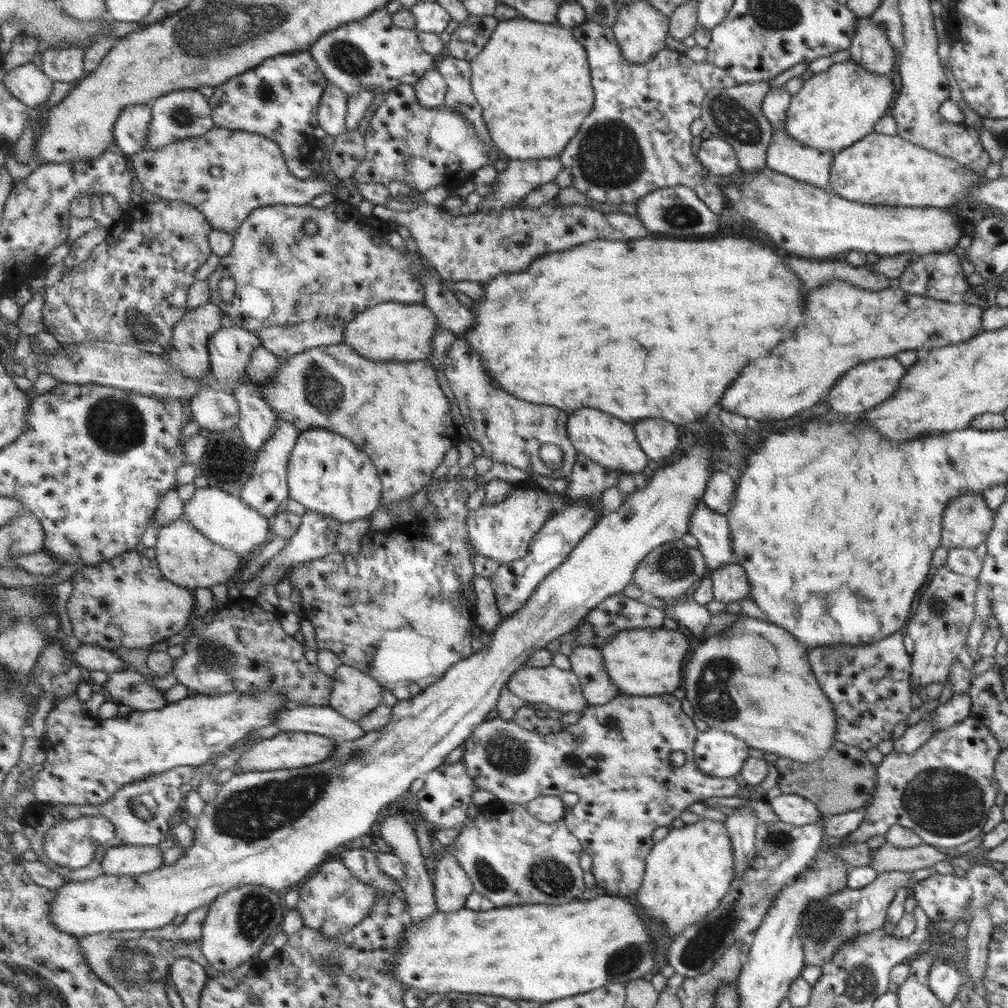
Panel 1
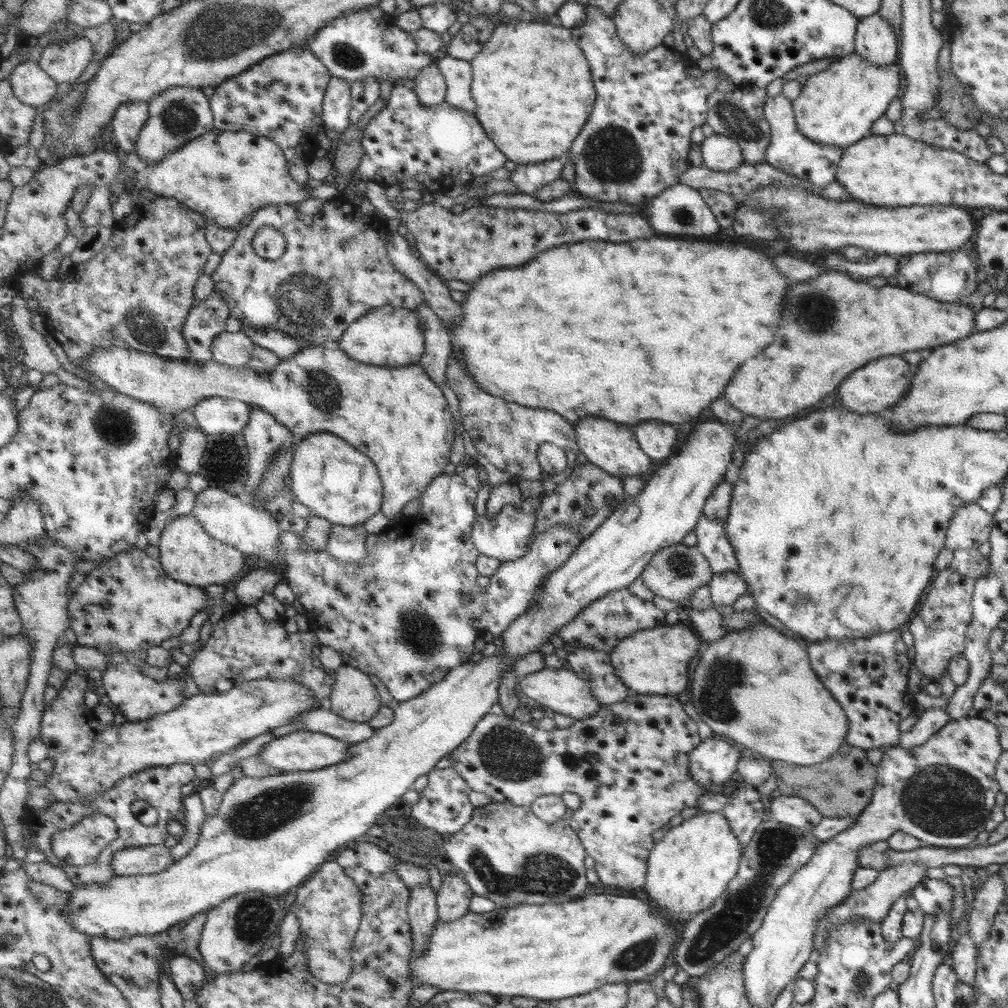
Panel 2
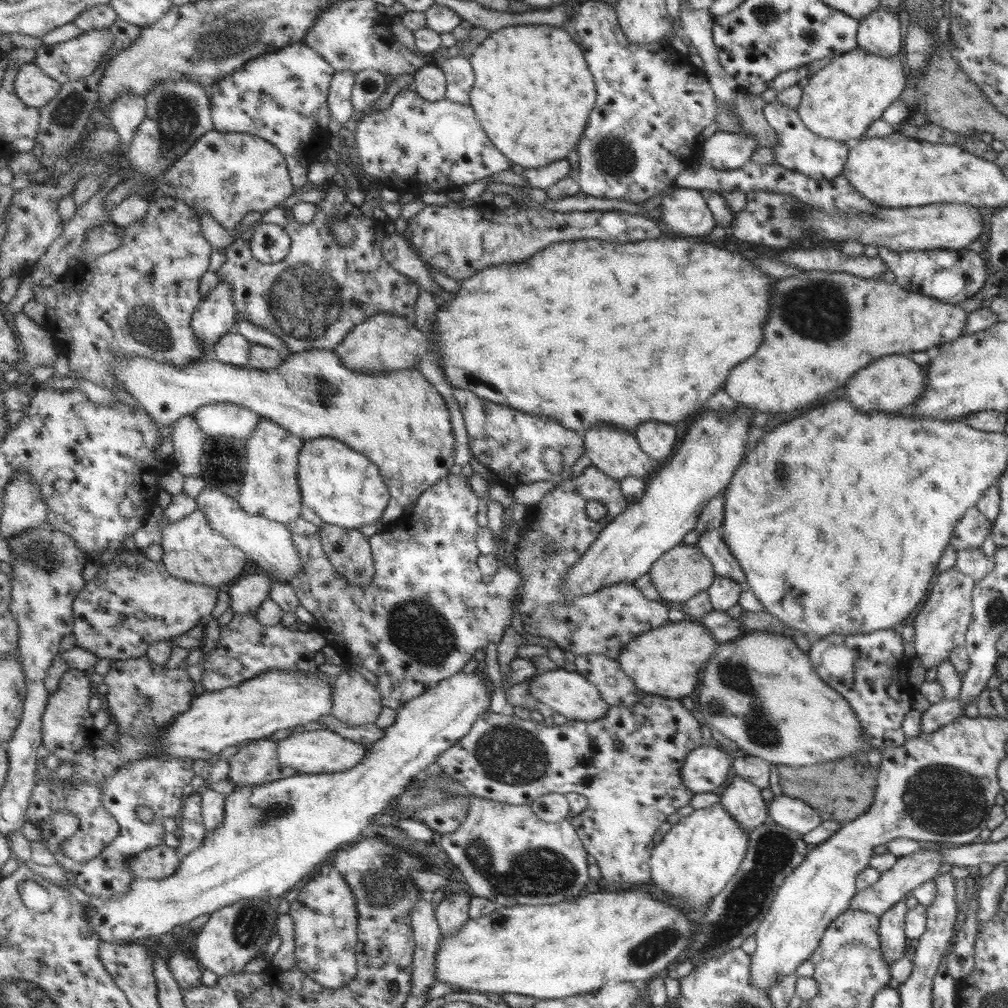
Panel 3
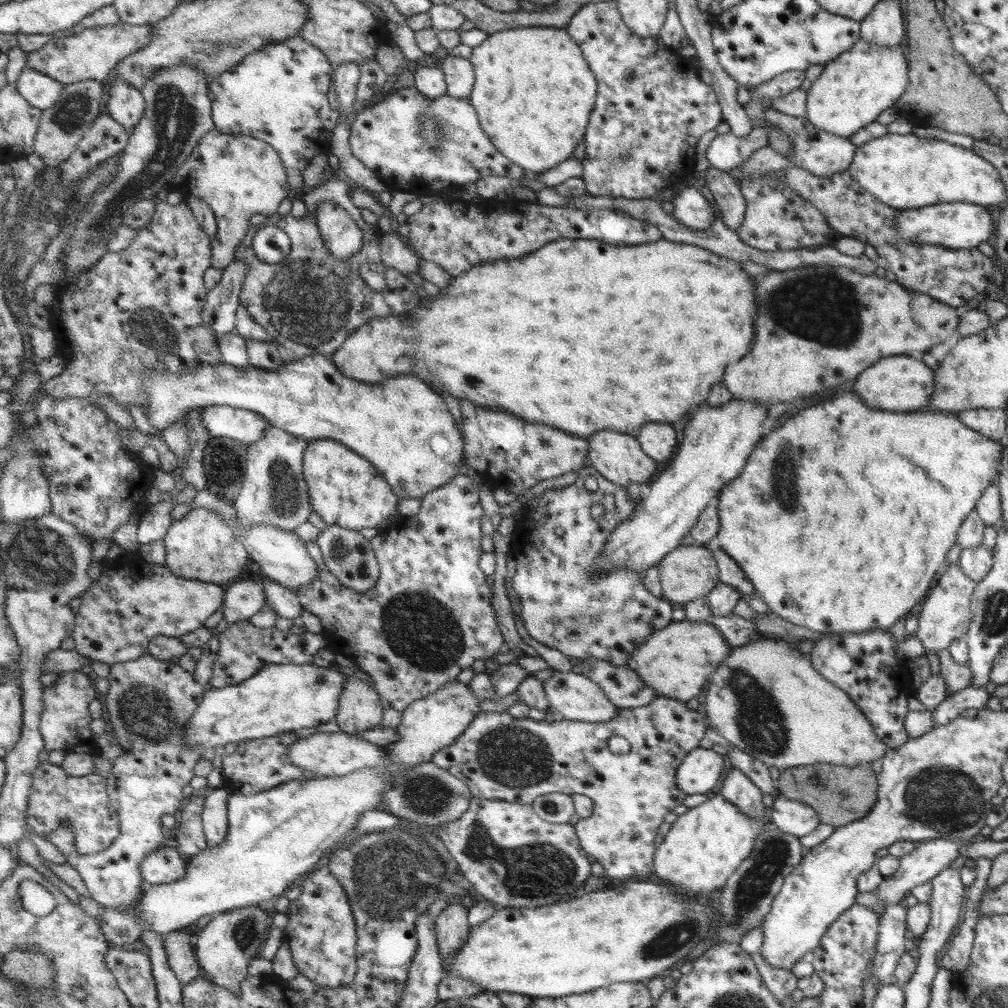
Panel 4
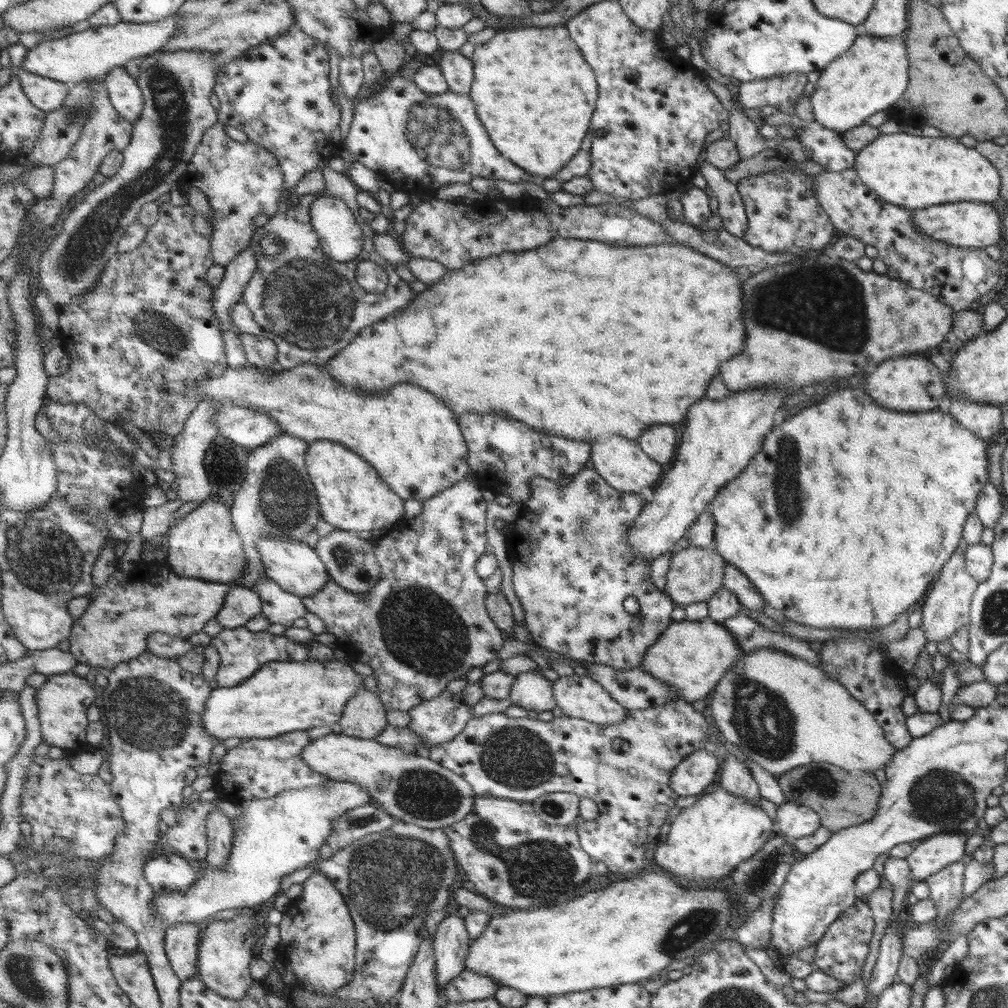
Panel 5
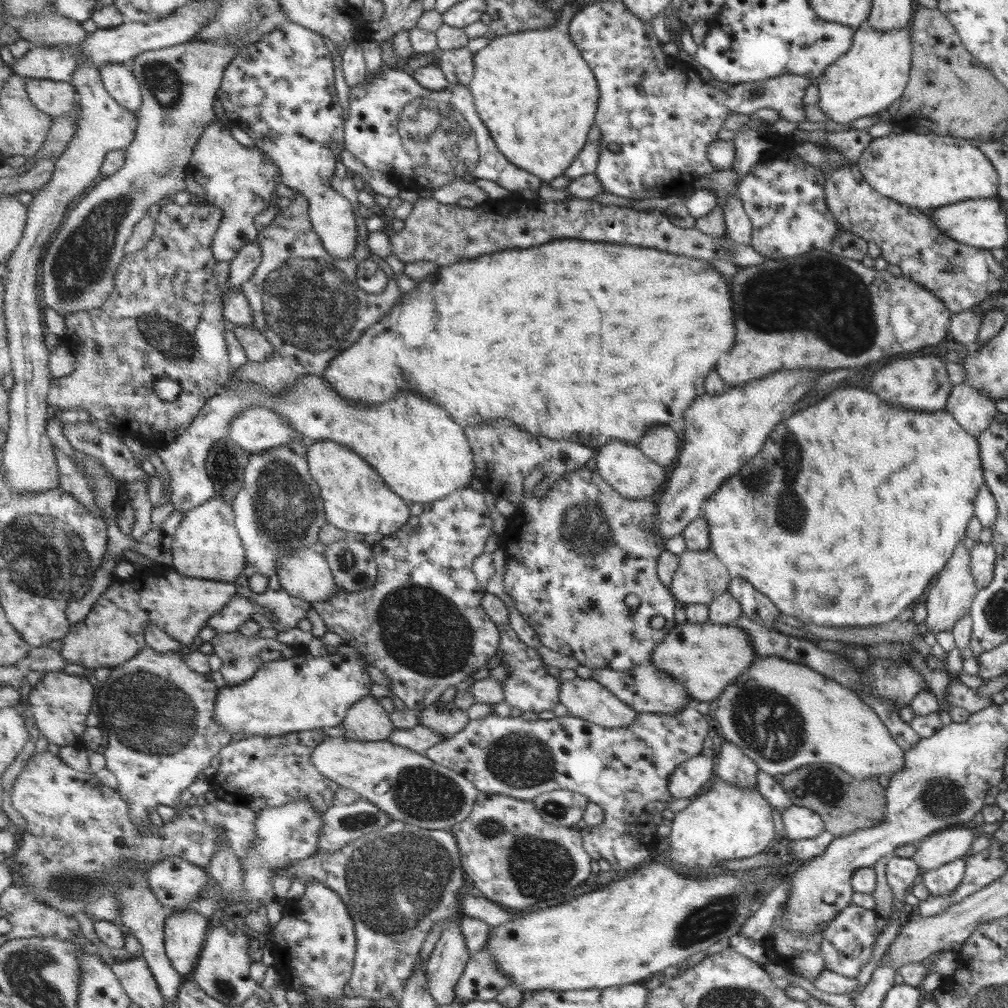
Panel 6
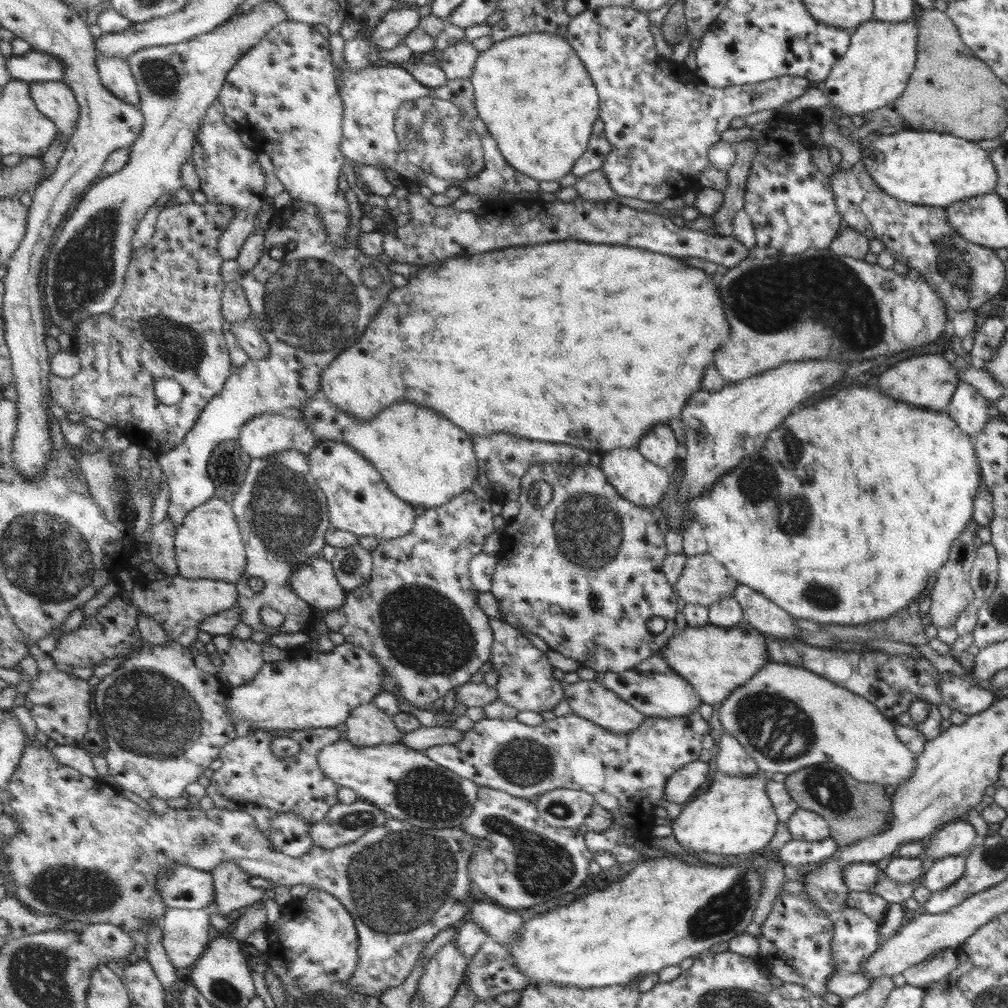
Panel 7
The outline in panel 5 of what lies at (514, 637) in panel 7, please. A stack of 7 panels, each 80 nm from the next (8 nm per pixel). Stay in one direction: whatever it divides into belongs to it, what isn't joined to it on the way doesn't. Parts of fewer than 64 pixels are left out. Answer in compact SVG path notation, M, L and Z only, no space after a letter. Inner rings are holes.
M542 670L519 673L509 699L527 711L534 710L538 713L555 710L558 702L554 695L554 676Z

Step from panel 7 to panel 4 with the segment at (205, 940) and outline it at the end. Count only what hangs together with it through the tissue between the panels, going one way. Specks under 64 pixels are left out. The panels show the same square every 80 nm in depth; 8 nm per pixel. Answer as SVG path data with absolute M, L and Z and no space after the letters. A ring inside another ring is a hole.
M174 931L163 938L171 968L174 969L175 974L184 985L203 974L202 965L199 964L196 951L191 946L189 934Z

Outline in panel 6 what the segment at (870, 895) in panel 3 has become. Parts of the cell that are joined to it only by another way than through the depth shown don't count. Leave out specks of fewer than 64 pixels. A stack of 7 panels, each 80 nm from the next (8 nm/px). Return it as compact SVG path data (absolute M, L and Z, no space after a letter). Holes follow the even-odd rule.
M949 827L926 836L915 845L916 851L910 856L920 875L935 870L947 862L964 859L969 854L972 839L971 827Z

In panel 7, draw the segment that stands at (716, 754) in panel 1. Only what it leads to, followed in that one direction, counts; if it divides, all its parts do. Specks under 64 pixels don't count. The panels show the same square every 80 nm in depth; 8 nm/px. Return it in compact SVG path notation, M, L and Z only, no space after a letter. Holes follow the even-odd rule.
M696 760L670 776L666 784L666 800L675 804L689 803L695 790L705 782L707 768L707 763Z

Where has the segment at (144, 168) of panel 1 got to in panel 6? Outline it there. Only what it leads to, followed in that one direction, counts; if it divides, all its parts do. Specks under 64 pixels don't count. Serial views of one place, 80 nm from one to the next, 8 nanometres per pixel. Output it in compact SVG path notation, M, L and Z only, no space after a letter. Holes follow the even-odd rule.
M220 120L207 125L190 164L190 175L194 176L206 192L205 202L219 205L224 212L212 246L215 258L218 262L231 262L246 244L257 240L255 216L275 202L275 188L283 182L281 169L272 156L263 154L261 147L239 144L233 138L231 130Z

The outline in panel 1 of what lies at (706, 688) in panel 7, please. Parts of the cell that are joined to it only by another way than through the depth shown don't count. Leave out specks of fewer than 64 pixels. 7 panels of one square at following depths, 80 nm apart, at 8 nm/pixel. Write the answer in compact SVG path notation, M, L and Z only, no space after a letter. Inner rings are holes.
M639 628L620 630L618 634L599 648L603 653L603 664L611 680L622 690L633 696L655 696L673 694L682 688L685 659L689 656L689 638L677 629Z

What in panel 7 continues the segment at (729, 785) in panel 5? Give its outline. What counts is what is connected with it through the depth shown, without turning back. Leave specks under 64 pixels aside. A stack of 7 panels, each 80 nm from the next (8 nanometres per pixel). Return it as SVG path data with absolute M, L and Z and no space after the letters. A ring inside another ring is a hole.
M719 731L714 736L717 745L716 768L727 776L746 777L760 772L755 761L743 750L742 744L729 733Z

